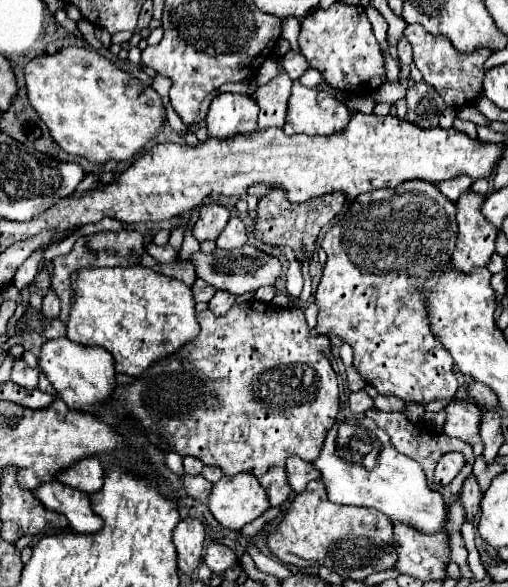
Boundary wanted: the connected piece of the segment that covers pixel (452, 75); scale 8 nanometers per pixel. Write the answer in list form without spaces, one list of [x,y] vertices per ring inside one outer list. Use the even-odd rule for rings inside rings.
[[[410,24],[404,30],[408,42],[412,44],[414,50],[414,64],[416,68],[422,72],[424,82],[430,84],[440,96],[442,100],[452,106],[452,108],[462,108],[468,106],[472,102],[476,102],[478,94],[482,92],[482,80],[484,80],[484,62],[488,60],[488,56],[492,54],[492,50],[488,48],[480,48],[472,54],[460,54],[458,50],[454,50],[452,42],[448,42],[448,38],[440,38],[436,34],[430,34],[428,30],[424,30],[424,26],[420,24]],[[478,74],[480,74],[480,88],[478,88]]]

